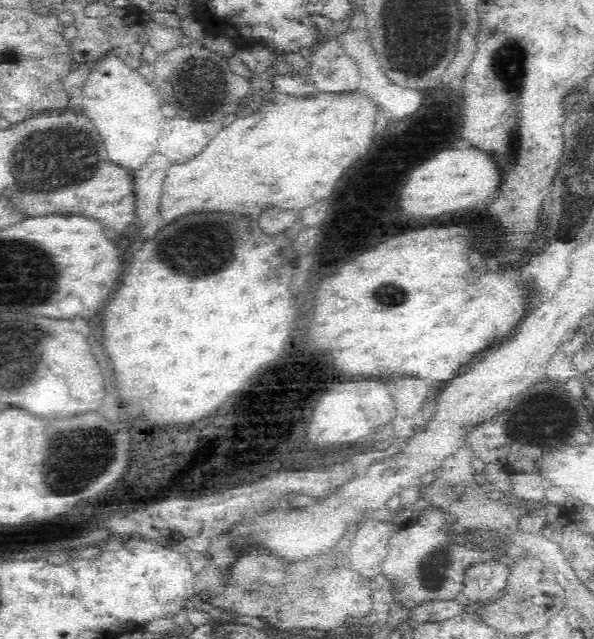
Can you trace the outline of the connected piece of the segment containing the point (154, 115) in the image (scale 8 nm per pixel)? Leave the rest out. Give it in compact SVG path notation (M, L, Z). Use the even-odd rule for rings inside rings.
M110 55L86 70L82 100L86 110L84 114L102 138L110 162L132 172L138 170L148 160L148 156L156 152L164 116L160 112L160 102L154 96L154 88L150 88L152 83L149 72L132 71L120 58Z

